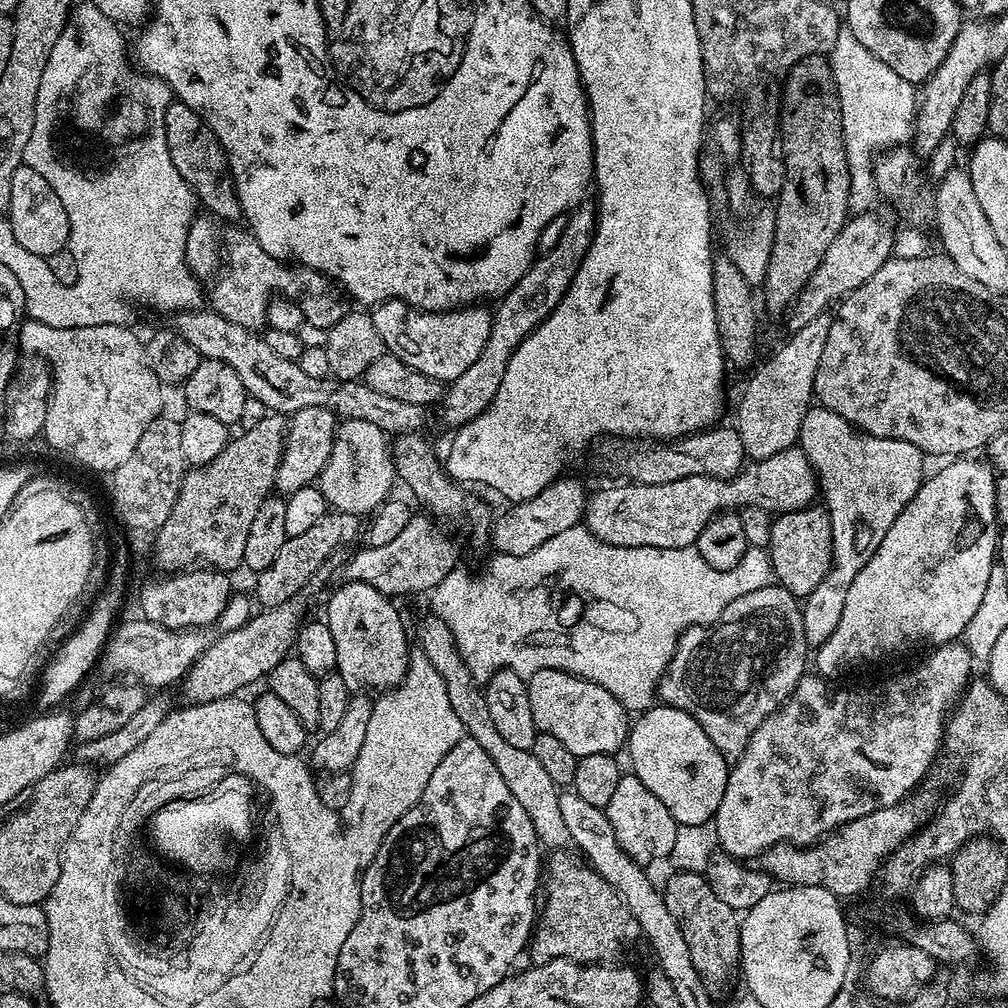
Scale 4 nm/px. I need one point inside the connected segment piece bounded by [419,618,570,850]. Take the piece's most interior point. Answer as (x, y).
(538, 794)

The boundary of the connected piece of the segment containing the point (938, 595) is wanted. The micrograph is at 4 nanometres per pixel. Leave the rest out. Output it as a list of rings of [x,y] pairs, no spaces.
[[[956,458],[945,466],[941,472],[936,472],[927,477],[920,485],[918,494],[911,502],[904,507],[902,512],[894,518],[894,524],[886,530],[880,545],[872,557],[858,570],[854,582],[850,582],[850,590],[846,594],[846,606],[842,606],[842,618],[838,622],[838,630],[830,634],[826,643],[819,645],[814,652],[815,671],[821,677],[833,678],[839,674],[843,668],[852,668],[855,664],[860,664],[863,660],[872,660],[875,656],[888,656],[891,652],[900,652],[907,644],[920,644],[923,640],[929,640],[932,646],[945,644],[948,641],[955,641],[963,633],[964,627],[974,616],[974,610],[978,608],[978,602],[982,600],[982,594],[986,592],[986,582],[989,581],[990,570],[994,566],[994,561],[998,556],[998,521],[995,506],[995,488],[997,473],[993,471],[987,463],[979,464],[976,458]]]

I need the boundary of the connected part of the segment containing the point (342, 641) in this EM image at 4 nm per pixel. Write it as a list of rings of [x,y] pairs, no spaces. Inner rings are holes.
[[[348,580],[341,588],[332,592],[328,600],[328,616],[326,623],[330,635],[334,638],[334,650],[338,650],[336,659],[336,671],[346,682],[350,690],[372,690],[368,688],[380,688],[376,690],[388,690],[401,679],[402,660],[400,664],[400,652],[408,648],[408,632],[404,629],[404,620],[400,612],[395,608],[393,601],[382,595],[374,586],[366,582]]]

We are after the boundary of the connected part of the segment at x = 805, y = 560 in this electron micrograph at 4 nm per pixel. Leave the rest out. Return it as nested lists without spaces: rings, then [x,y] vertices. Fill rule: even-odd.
[[[809,506],[797,512],[782,512],[773,519],[770,530],[770,559],[772,571],[779,587],[790,595],[803,598],[809,596],[826,578],[832,568],[832,527],[827,511],[823,507]]]

